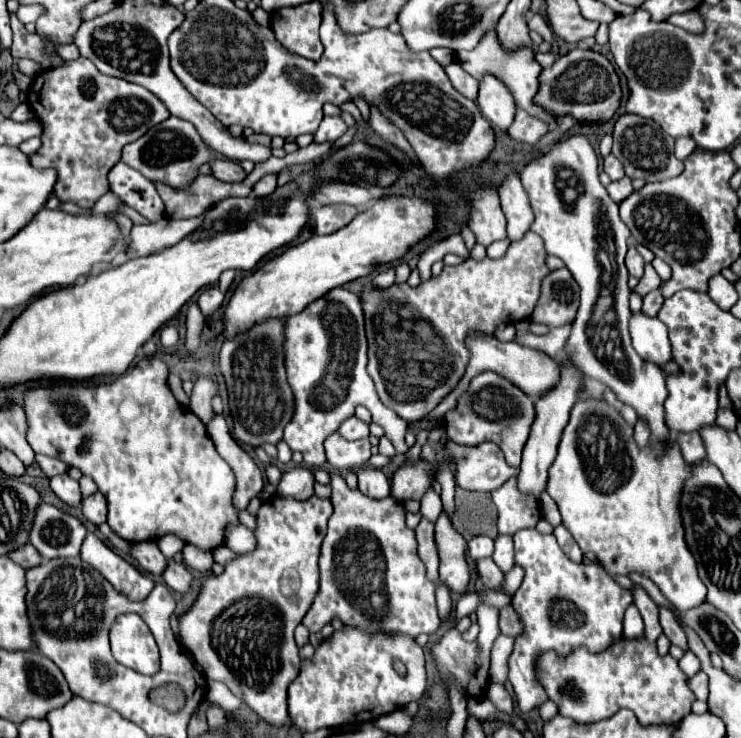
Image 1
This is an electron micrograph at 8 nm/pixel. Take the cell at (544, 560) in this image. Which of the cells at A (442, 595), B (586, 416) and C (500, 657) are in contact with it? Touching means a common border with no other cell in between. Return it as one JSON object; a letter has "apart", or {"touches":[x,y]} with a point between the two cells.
{"A":"apart","B":{"touches":[604,568]},"C":{"touches":[508,658]}}

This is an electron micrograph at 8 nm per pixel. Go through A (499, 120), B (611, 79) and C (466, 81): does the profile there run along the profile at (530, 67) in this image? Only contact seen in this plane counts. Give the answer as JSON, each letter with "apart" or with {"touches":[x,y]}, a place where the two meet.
{"A":{"touches":[504,85]},"B":{"touches":[539,103]},"C":{"touches":[467,71]}}

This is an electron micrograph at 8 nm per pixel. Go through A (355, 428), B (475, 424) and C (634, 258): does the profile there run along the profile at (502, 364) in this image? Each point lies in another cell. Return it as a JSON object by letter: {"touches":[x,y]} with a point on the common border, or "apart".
{"A":"apart","B":{"touches":[496,373]},"C":"apart"}

